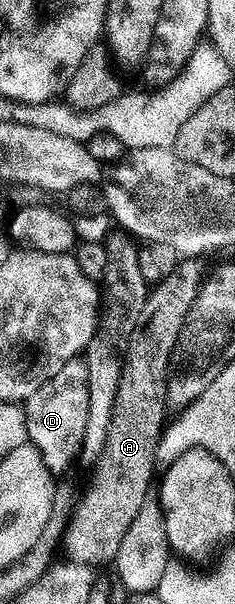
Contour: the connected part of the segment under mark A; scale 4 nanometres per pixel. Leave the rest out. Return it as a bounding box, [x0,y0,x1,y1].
[66,256,206,568]

